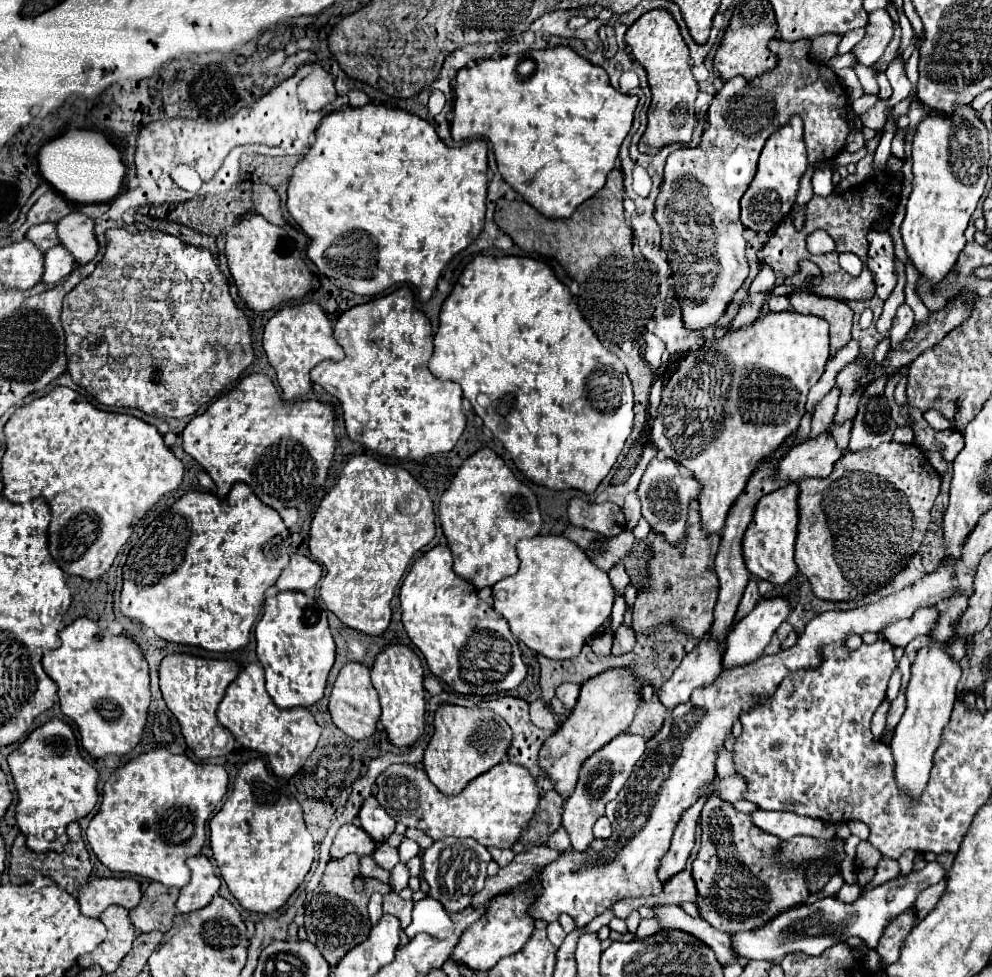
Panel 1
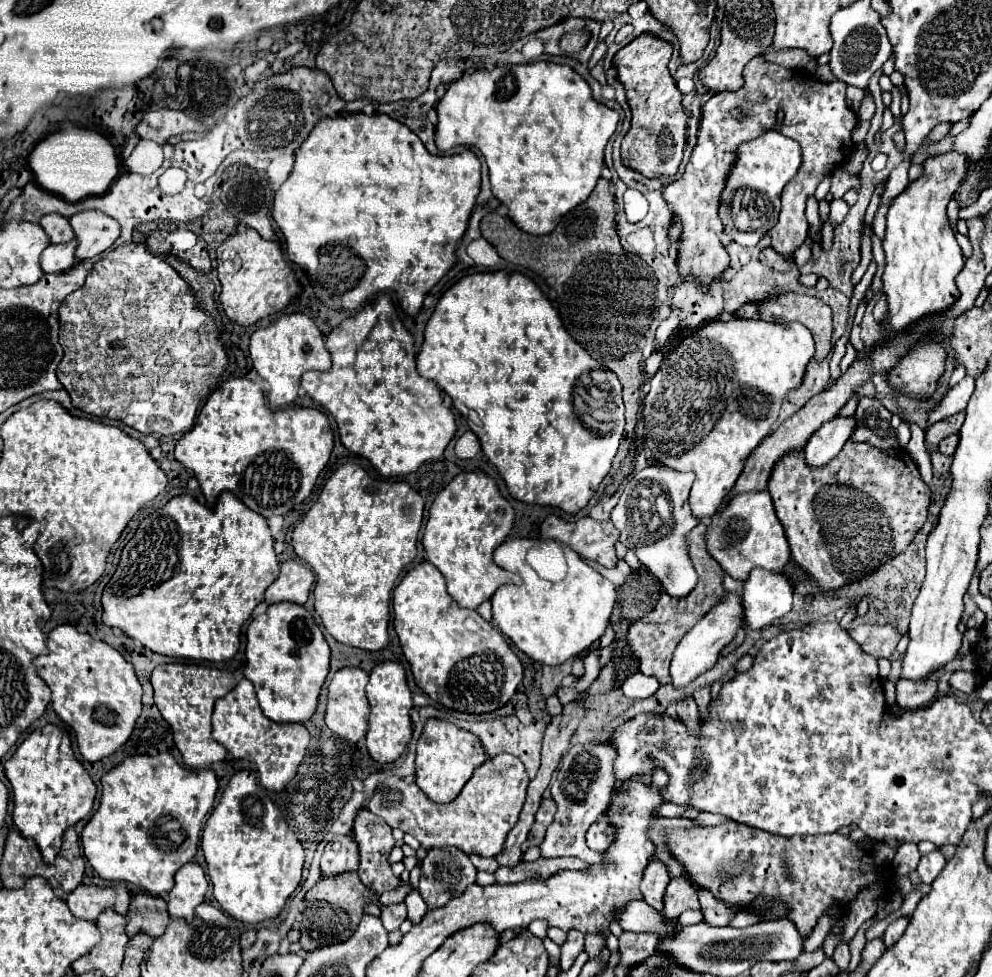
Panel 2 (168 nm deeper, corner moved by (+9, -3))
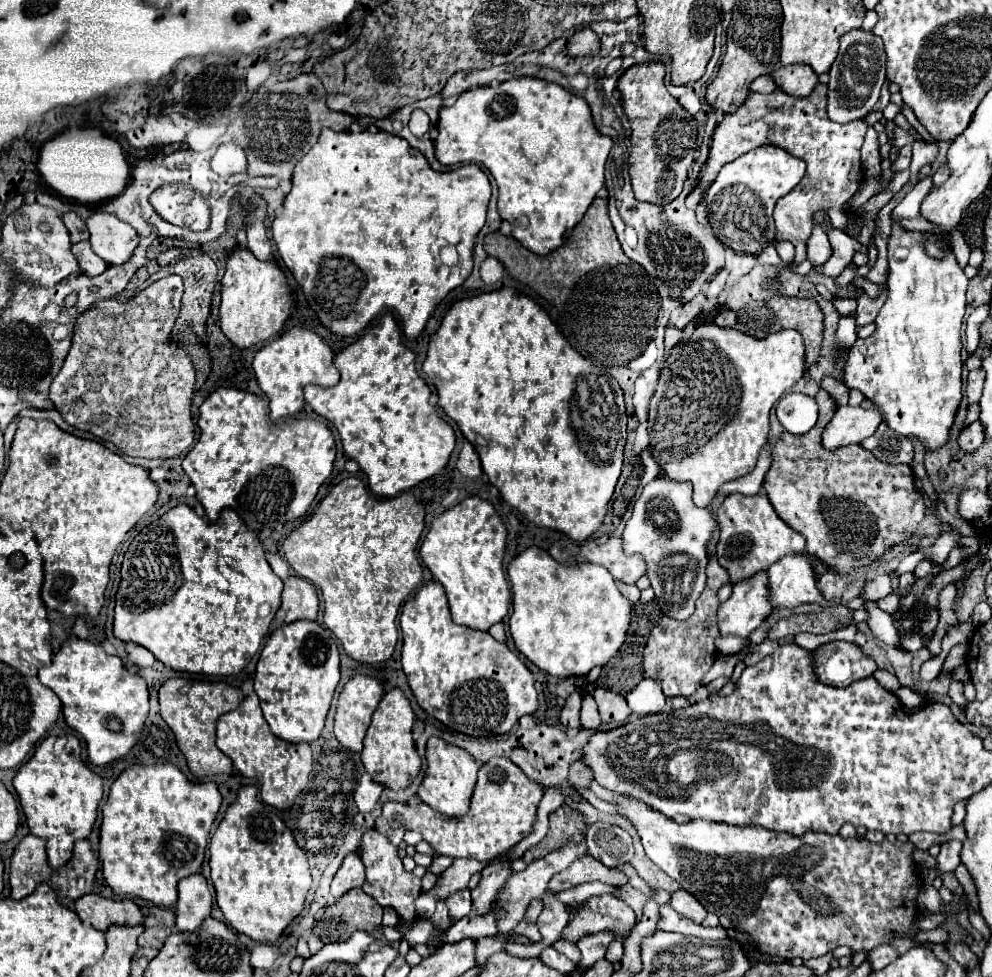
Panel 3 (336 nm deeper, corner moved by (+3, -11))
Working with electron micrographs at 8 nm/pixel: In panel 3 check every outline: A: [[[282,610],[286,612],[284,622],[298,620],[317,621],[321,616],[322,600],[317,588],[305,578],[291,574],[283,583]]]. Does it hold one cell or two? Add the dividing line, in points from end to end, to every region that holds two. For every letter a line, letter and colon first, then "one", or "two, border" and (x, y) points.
A: one

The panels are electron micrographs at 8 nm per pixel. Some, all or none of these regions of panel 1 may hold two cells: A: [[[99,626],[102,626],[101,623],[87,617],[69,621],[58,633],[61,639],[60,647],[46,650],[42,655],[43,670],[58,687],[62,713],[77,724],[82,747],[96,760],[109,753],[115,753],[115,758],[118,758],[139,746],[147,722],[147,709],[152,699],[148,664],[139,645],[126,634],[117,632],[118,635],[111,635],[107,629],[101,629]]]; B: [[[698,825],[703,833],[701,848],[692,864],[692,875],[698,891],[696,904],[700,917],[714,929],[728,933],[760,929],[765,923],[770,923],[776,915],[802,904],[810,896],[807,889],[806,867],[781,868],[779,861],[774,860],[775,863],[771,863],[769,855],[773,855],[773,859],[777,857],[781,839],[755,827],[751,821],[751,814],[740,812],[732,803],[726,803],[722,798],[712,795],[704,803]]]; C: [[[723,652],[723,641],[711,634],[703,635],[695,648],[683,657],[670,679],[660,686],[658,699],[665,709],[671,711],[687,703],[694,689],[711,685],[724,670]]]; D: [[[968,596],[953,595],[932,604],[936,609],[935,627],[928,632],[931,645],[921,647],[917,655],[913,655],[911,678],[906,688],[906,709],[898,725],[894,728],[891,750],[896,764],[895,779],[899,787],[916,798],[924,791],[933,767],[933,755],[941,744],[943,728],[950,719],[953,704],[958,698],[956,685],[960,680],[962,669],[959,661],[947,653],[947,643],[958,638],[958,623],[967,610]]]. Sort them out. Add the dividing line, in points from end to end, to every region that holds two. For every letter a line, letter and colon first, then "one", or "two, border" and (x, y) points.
A: one
B: one
C: one
D: one

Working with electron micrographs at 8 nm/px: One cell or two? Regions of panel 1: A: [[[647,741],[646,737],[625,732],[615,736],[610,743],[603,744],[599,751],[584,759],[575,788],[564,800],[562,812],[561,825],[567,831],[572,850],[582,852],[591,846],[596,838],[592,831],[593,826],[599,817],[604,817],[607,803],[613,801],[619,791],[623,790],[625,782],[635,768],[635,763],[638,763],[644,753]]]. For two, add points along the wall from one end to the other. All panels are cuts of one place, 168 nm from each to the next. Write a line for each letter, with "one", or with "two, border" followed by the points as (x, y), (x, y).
A: one

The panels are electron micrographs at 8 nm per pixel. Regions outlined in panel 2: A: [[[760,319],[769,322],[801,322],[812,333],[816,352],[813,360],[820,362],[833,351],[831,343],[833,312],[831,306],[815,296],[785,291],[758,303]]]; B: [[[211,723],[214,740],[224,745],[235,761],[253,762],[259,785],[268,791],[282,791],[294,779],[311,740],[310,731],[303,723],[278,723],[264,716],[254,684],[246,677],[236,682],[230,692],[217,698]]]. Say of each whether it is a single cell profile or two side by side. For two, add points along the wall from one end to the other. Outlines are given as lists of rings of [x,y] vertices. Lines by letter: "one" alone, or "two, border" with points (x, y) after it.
A: one
B: one

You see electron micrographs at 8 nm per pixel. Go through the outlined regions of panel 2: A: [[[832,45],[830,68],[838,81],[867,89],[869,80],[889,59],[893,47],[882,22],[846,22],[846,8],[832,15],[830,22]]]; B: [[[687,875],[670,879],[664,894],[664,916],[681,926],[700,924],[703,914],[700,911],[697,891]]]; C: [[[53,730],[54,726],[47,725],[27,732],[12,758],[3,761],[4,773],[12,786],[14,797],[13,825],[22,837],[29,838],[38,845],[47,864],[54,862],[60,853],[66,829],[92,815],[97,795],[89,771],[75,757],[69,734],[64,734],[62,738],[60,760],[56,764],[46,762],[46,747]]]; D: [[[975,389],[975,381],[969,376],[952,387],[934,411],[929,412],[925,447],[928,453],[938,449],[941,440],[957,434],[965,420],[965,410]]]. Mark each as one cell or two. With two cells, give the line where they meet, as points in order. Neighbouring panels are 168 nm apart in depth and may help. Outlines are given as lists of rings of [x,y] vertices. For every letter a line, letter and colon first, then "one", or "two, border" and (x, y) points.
A: one
B: two, border (699, 909), (685, 910), (676, 921)
C: one
D: two, border (964, 412), (958, 411), (953, 413), (927, 427)

